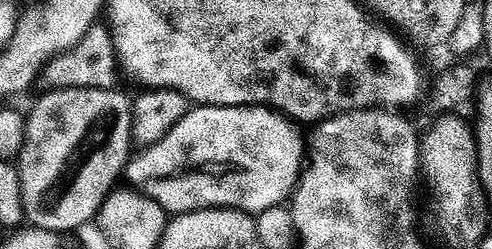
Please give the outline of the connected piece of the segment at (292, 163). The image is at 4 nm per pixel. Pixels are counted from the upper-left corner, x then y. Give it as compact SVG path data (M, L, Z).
M198 106L186 109L185 114L171 128L171 132L167 132L167 136L163 136L163 140L159 140L153 146L147 146L138 149L136 153L130 157L125 163L123 171L124 177L130 178L132 185L147 196L151 196L151 200L155 200L164 208L166 215L186 214L192 210L210 210L216 206L226 206L232 210L244 210L246 214L254 216L262 214L267 208L272 206L280 206L292 195L295 187L297 187L297 179L301 177L303 163L307 158L307 146L303 141L303 134L296 130L298 127L282 111L273 109L272 106Z

